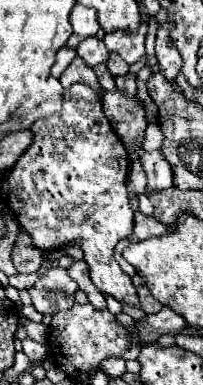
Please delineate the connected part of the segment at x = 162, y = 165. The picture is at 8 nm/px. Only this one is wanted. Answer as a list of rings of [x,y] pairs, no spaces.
[[[137,143],[135,147],[139,158],[141,158],[145,176],[147,176],[147,194],[161,192],[161,190],[173,186],[173,170],[169,168],[169,162],[163,158],[161,150],[147,154],[140,143]]]

